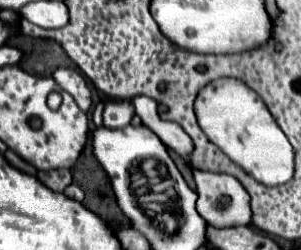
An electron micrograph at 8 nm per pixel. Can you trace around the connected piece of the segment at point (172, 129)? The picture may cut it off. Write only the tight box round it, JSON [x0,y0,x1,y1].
[133,98,193,160]

